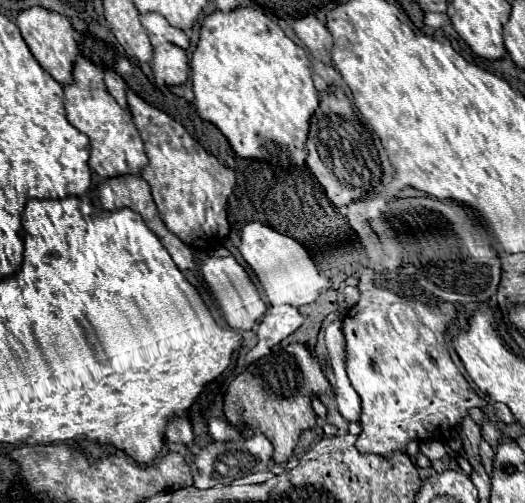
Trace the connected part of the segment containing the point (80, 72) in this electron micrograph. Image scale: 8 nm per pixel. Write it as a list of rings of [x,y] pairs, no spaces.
[[[78,58],[74,66],[74,84],[64,86],[64,108],[68,122],[78,128],[90,140],[90,160],[88,166],[102,178],[116,178],[124,174],[140,174],[148,164],[144,154],[142,138],[132,122],[132,116],[118,106],[118,102],[108,94],[104,84],[104,74],[86,58]]]

